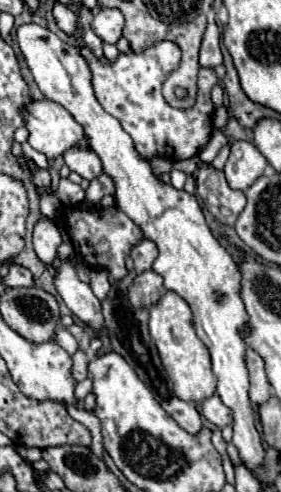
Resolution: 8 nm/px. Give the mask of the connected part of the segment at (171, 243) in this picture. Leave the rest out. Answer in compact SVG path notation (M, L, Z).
M37 24L19 26L17 44L43 96L61 104L85 128L91 148L103 162L105 174L115 180L117 206L125 210L135 224L139 224L147 240L157 244L159 256L153 264L153 270L163 278L165 290L177 292L191 306L197 336L211 352L213 372L217 376L217 394L233 412L233 444L237 446L243 464L255 472L257 464L263 462L265 452L255 426L257 418L247 394L249 374L243 360L247 344L241 336L241 328L247 322L247 312L239 296L241 274L233 256L207 228L195 196L187 194L185 190L175 190L171 184L163 184L153 174L149 162L137 154L135 146L131 144L131 136L121 128L119 120L101 108L93 94L91 70L85 58L79 54L79 48L65 44L49 28Z

